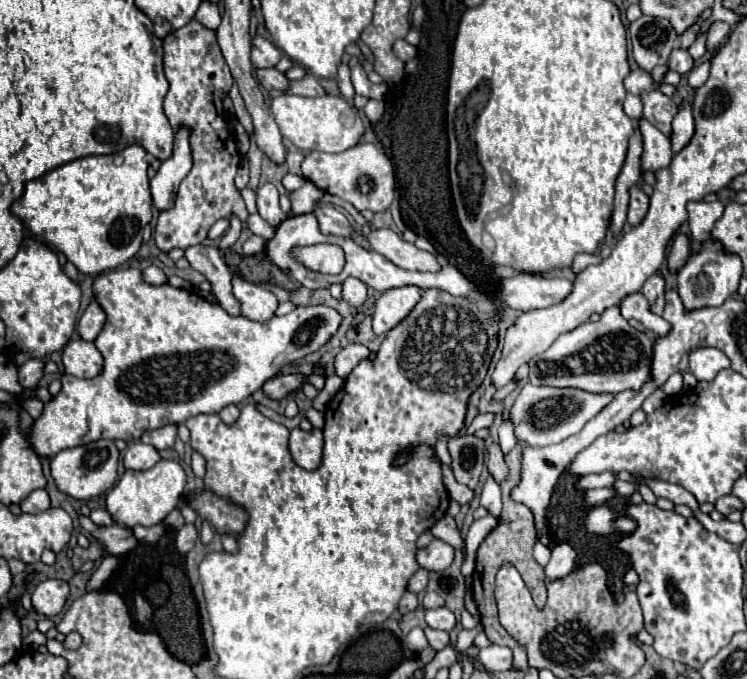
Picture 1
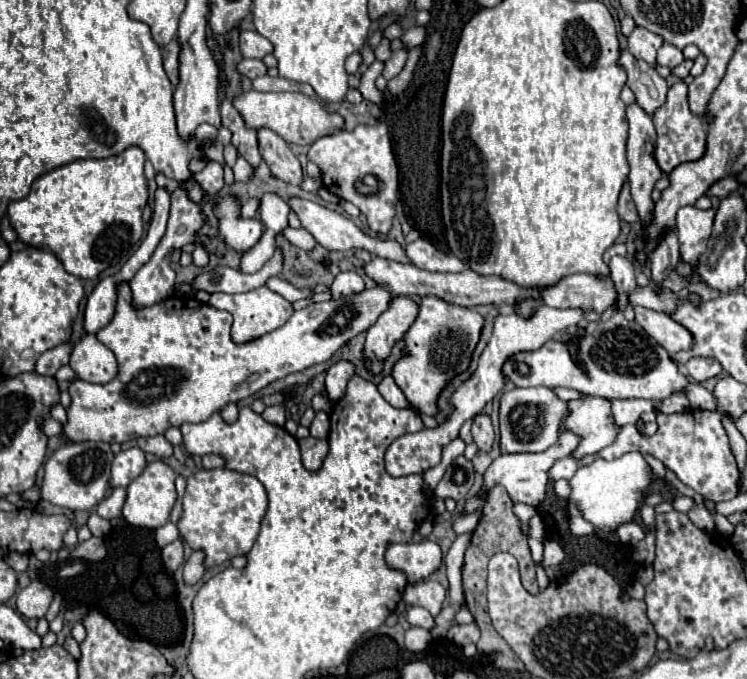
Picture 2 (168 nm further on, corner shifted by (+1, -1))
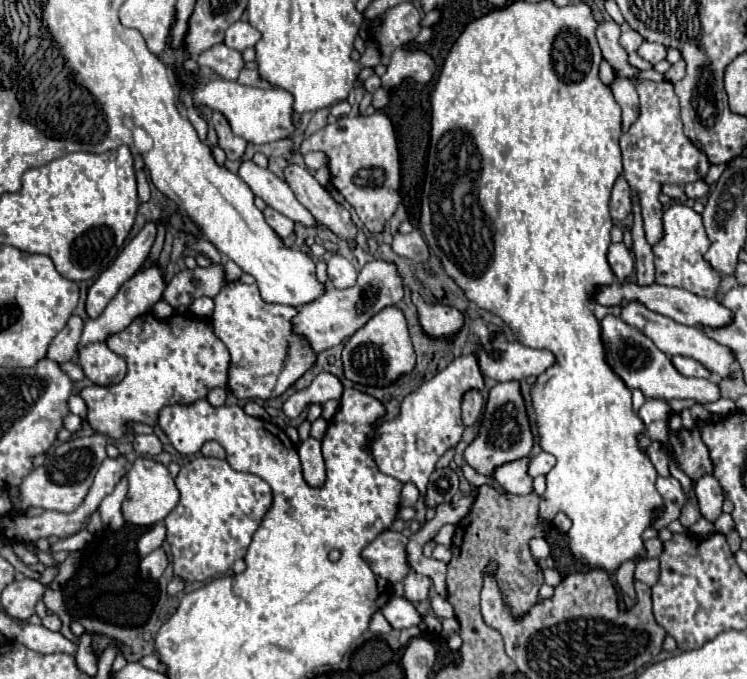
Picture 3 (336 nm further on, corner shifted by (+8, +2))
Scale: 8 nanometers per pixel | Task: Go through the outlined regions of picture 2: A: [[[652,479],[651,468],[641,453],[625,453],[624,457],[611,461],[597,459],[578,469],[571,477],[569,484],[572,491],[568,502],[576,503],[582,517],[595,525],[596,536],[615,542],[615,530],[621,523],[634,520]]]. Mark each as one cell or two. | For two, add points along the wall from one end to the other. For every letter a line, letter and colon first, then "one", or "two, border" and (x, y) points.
A: one

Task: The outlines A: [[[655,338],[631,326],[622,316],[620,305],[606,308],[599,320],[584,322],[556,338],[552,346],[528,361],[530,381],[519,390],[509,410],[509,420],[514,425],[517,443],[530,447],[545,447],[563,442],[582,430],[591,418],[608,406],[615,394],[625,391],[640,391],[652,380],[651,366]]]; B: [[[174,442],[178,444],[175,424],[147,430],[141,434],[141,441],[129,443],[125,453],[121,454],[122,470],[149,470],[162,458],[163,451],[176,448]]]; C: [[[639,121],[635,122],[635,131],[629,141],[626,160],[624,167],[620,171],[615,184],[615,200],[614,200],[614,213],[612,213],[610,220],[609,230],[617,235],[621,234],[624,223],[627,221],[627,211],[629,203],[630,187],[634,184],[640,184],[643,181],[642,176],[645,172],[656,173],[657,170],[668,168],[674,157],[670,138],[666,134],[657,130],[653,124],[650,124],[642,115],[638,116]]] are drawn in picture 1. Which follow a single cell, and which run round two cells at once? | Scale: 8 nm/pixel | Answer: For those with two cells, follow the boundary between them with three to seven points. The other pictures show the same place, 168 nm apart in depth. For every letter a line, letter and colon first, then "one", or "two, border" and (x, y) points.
A: two, border (528, 383), (556, 387), (577, 387), (592, 393), (609, 392), (613, 395)
B: two, border (141, 440), (143, 443), (152, 445), (161, 454)
C: two, border (636, 123), (641, 140), (639, 167), (642, 175)

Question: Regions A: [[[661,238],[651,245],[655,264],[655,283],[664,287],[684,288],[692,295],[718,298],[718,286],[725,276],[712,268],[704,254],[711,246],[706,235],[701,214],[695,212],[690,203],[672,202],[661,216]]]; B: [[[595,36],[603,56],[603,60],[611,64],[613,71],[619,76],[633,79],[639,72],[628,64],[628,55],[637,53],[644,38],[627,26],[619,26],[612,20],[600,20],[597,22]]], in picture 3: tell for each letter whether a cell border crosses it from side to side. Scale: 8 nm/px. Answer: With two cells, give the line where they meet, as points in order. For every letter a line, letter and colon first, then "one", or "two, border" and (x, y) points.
A: one
B: two, border (623, 27), (620, 31), (618, 43), (629, 54)

